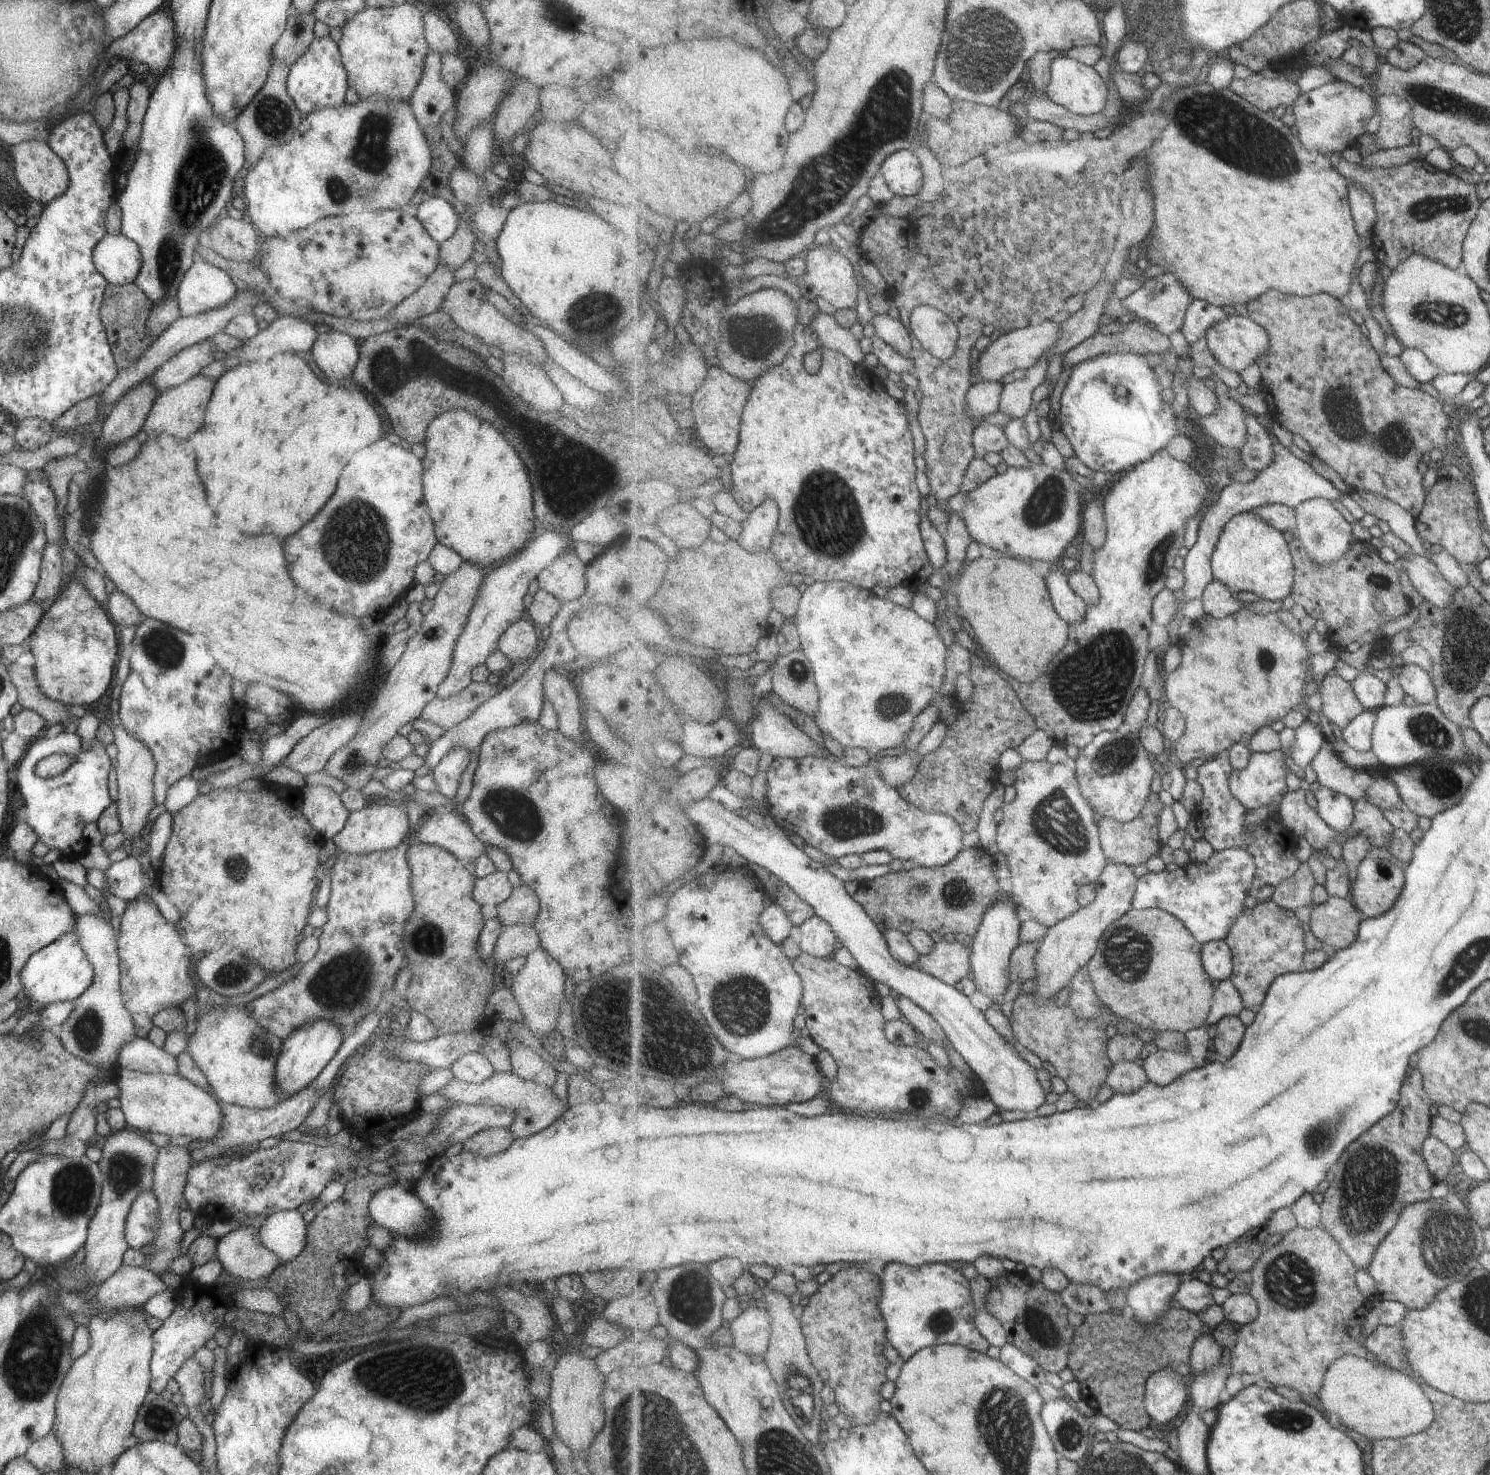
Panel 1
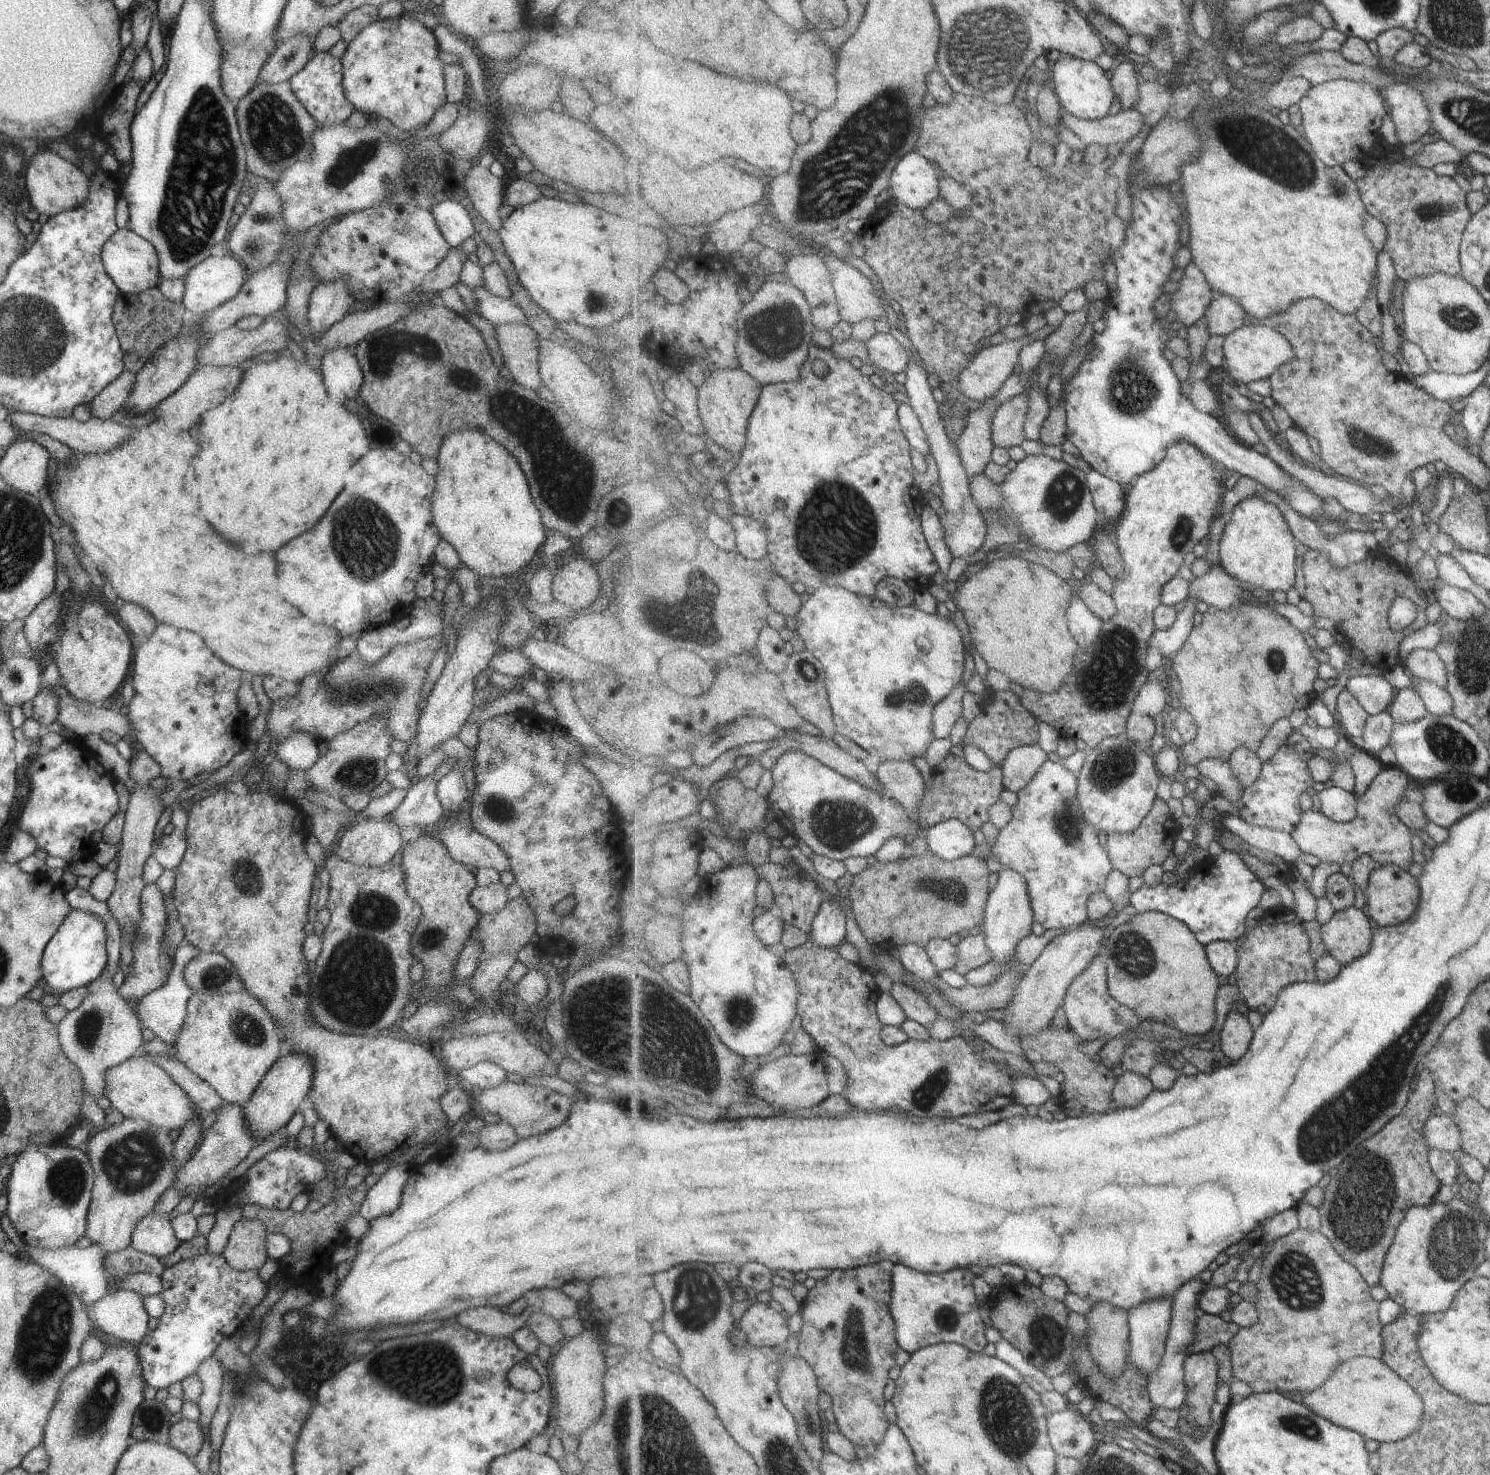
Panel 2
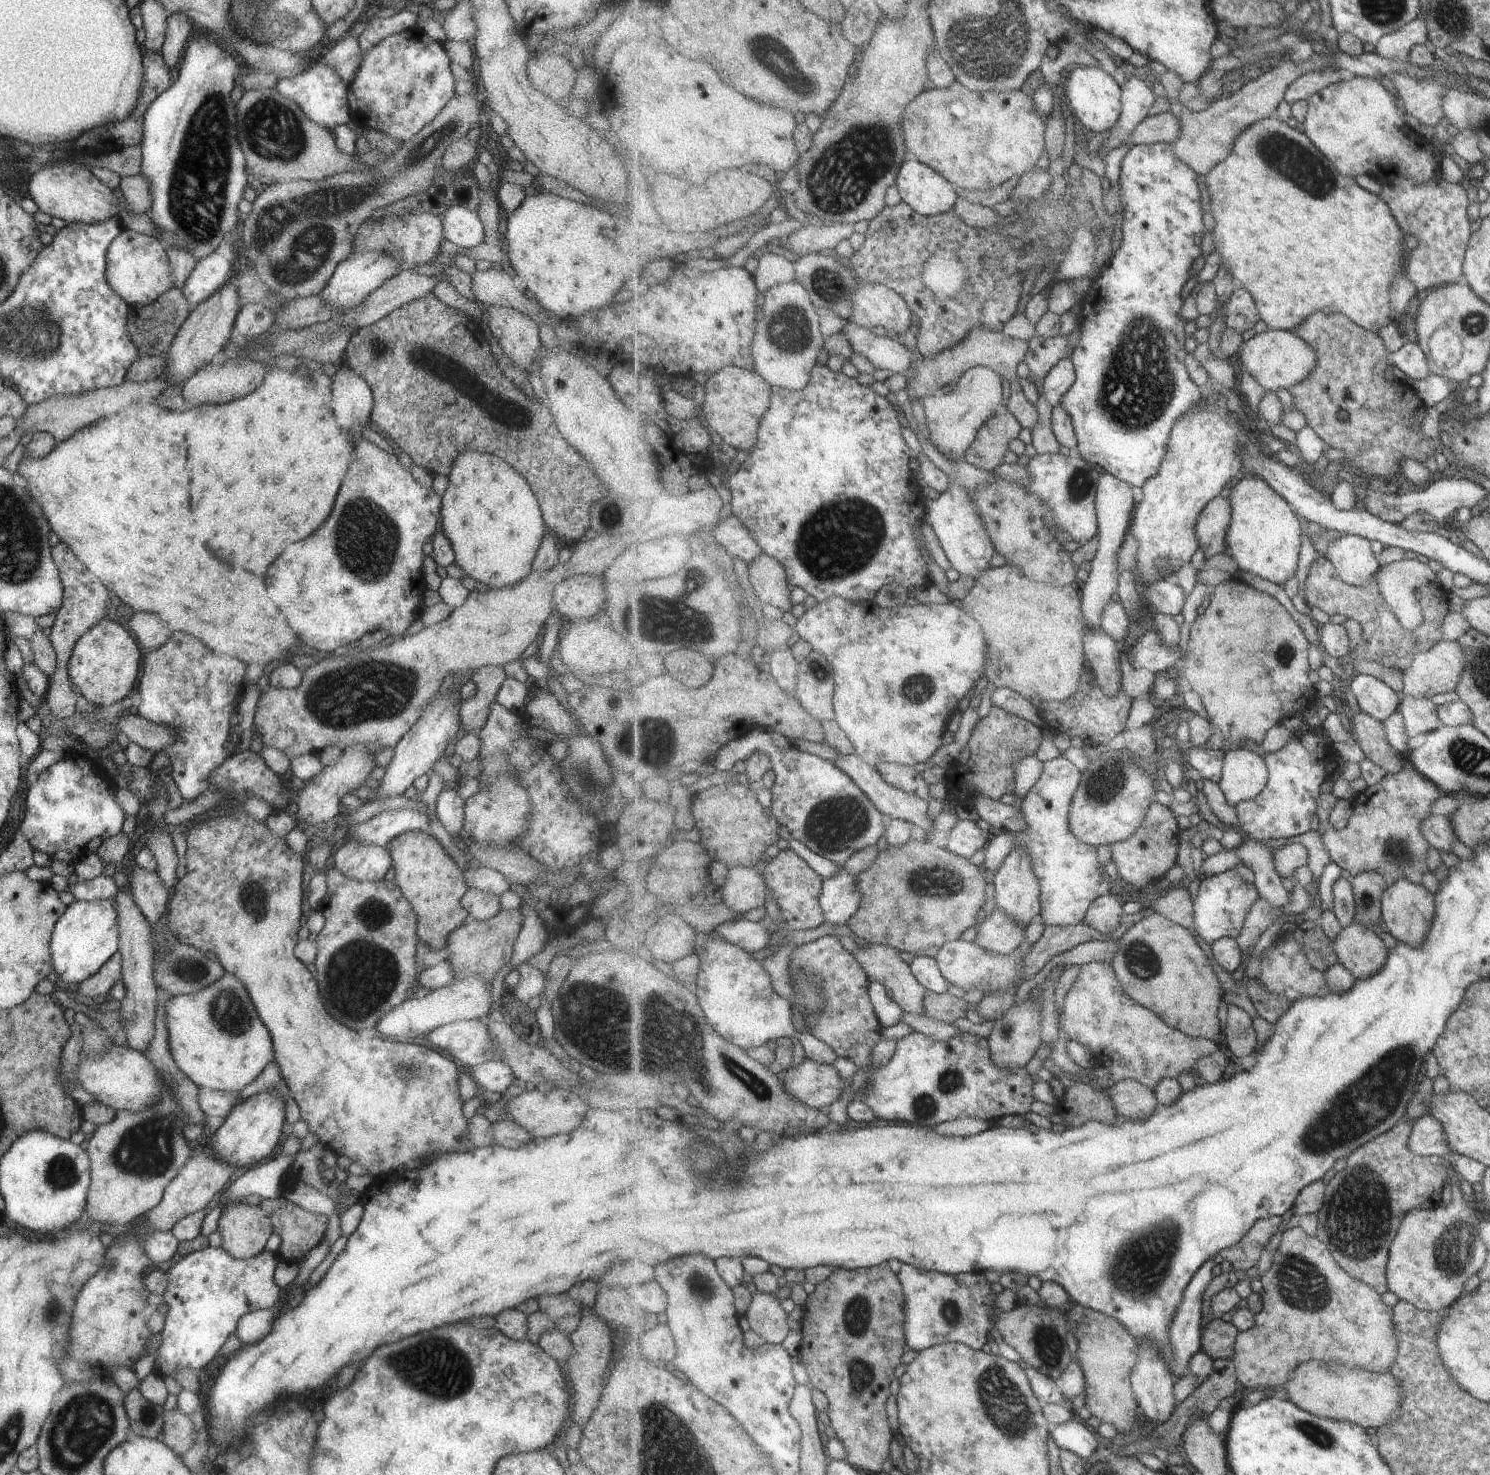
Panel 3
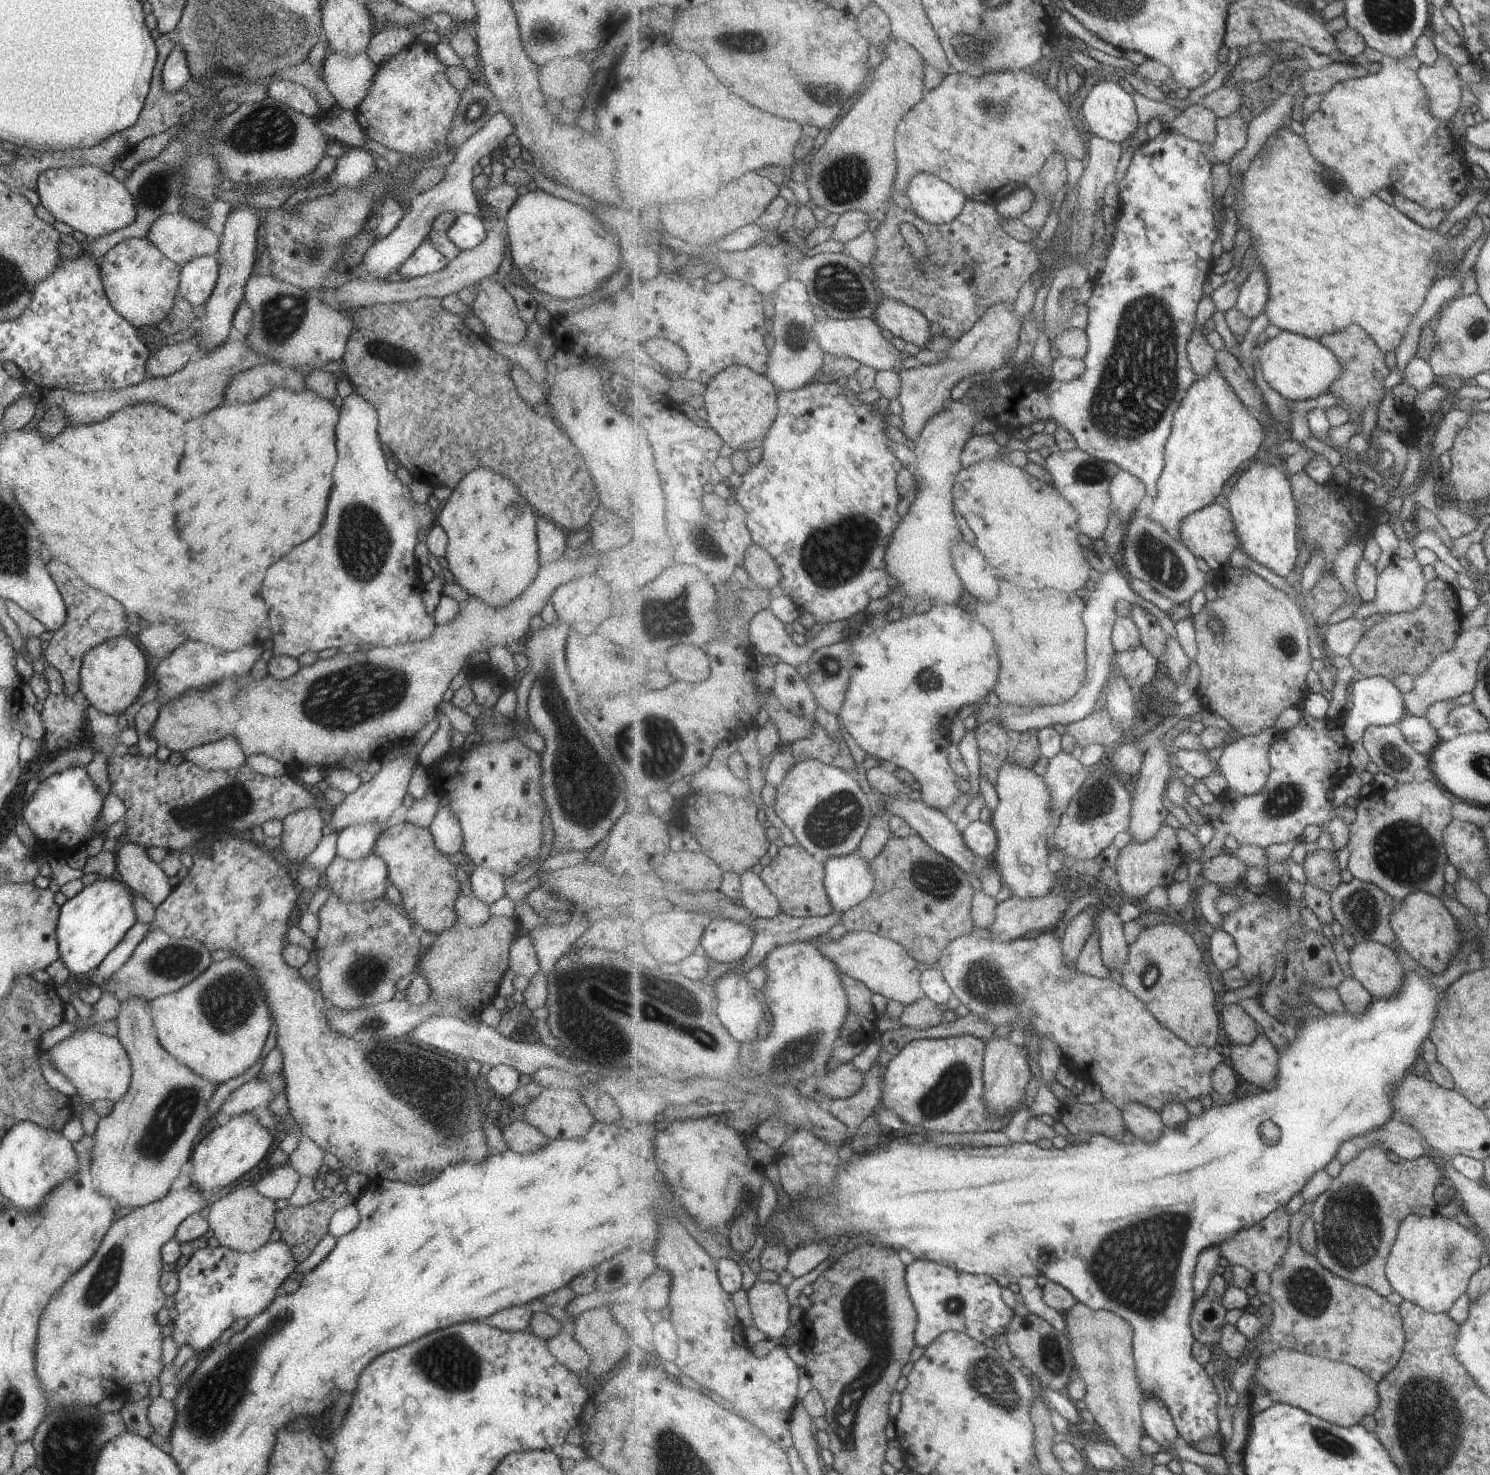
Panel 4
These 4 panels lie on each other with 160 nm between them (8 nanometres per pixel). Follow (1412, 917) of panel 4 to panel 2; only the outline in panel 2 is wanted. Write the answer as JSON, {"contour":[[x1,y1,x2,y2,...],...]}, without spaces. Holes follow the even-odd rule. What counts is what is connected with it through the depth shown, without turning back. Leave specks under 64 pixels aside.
{"contour":[[1383,864,1371,872,1366,891,1366,912,1379,927,1399,926,1403,922,1407,922,1407,918,1411,918,1411,914,1415,914,1419,902,1420,886,1418,880,1407,870,1395,864]]}

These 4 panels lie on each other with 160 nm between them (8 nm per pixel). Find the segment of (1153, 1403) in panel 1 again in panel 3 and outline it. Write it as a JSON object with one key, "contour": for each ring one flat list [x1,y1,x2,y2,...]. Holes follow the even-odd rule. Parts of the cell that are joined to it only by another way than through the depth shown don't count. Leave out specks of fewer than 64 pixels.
{"contour":[[1209,1259,1205,1264,1194,1274,1192,1281,1189,1283,1187,1289,1185,1289,1184,1297,1180,1308,1177,1311,1173,1324,1170,1328,1170,1335,1172,1345,1174,1348,1174,1360,1172,1361,1172,1367,1174,1368,1173,1376,1175,1380,1185,1376,1190,1372,1190,1360,1194,1354,1197,1354,1202,1350,1202,1340,1204,1337,1204,1316,1201,1316,1201,1310,1203,1310,1204,1294,1207,1287,1211,1284,1211,1281,1215,1278,1217,1273,1217,1265,1213,1259]]}

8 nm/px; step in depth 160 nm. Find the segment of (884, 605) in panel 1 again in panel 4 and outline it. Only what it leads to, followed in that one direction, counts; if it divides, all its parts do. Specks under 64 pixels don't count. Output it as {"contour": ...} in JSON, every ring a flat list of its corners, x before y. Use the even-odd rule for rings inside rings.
{"contour":[[935,604,924,609,924,612,912,613,909,616,901,617,899,620,884,624,883,619,871,619,867,617,866,622,860,624,856,629,847,628,843,640,852,646,852,656,850,657,850,679,849,688,846,694,842,711,840,712,841,723,845,730,852,736,865,753,888,760,894,763,898,768,911,771,916,780,921,784,921,800,925,801,931,808,945,812,947,808,951,808,959,798,959,782,958,775,951,769,949,764,949,734,951,734,951,724,953,718,961,712,961,708,969,706,969,704,979,704,979,702,987,702,989,694,996,690,996,686,1000,681,999,658,997,658,997,648,993,642,993,636,987,628,983,628,983,624,979,620,975,620,969,612,965,612,963,608,957,605]]}

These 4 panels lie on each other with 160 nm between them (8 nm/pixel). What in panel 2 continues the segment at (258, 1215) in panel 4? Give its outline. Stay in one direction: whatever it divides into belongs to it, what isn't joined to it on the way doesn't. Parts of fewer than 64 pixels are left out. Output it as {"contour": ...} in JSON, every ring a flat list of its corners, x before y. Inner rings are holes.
{"contour":[[237,1220,221,1252,225,1264,233,1270,256,1270,265,1263,265,1228,257,1220]]}

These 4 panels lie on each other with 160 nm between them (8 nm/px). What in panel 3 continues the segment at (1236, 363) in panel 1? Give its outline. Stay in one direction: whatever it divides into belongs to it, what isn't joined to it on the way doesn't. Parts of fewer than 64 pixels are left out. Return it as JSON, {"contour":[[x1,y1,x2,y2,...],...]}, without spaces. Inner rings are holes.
{"contour":[[1269,329,1255,334,1241,345,1238,354,1242,366,1270,392,1293,388,1309,378,1318,366,1316,350,1293,331]]}

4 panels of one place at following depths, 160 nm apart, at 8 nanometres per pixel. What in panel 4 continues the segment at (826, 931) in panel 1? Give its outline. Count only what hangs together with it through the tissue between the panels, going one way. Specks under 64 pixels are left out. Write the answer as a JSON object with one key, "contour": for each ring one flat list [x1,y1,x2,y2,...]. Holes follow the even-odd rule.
{"contour":[[860,852,831,857,826,866,825,886,834,910,845,914,865,902,876,889,872,866]]}

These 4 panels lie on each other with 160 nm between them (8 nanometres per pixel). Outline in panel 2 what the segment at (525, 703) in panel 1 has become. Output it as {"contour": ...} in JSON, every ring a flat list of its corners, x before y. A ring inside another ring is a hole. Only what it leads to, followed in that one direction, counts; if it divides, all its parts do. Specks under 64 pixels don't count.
{"contour":[[445,756,443,762,431,774,420,778,417,784,406,790,405,797,391,814,395,826,405,828,419,827,428,830,441,823,448,815,440,806,436,796,437,782,449,773,453,764,458,764,457,758]]}

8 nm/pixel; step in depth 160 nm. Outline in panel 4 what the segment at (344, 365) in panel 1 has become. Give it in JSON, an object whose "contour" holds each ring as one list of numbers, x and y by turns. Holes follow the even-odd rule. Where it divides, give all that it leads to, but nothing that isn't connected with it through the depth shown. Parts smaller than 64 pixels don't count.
{"contour":[[353,392,342,400,338,412,333,488,329,492,321,528,317,534,269,566,261,582,261,598,269,606,273,654,299,656,303,652,319,652,323,648,345,644,392,647,427,638,434,629,434,619,425,612,422,601,417,598,424,583,418,577,419,565,413,555,413,547,417,542,417,530,424,528,427,531,434,524,435,517,429,512,427,504,417,504,410,497,407,486,403,486,385,467,376,431,378,416,373,405]]}

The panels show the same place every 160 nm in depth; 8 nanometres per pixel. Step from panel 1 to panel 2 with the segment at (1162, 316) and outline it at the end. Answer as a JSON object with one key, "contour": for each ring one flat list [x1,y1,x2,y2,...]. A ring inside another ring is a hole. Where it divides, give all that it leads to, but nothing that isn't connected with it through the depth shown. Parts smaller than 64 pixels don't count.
{"contour":[[1191,261,1184,267,1179,287,1171,295,1169,310,1175,313,1176,326,1191,327,1205,317,1207,306,1215,299,1203,271]]}

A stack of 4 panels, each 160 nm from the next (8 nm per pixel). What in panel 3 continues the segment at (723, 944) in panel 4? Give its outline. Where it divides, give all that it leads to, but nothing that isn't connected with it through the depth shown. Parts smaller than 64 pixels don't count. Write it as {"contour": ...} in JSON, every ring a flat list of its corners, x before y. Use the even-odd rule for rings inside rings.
{"contour":[[737,917,717,925,713,932,722,941,733,943,749,954,763,950,770,944,770,933,761,920,751,921]]}

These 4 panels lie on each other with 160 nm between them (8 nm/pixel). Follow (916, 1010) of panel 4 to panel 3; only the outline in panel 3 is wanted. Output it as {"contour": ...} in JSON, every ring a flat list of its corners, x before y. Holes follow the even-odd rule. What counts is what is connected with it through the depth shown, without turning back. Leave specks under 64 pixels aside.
{"contour":[[928,990,923,1001,924,1014,921,1015,951,1024,953,1019,963,1018,971,1008,976,1010,976,1005,954,997,949,992,936,993]]}

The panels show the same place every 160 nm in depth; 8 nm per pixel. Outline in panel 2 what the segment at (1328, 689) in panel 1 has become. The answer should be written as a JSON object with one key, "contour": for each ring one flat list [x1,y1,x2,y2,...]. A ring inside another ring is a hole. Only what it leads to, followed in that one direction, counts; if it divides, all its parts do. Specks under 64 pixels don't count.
{"contour":[[1348,689,1339,694,1339,698,1337,698,1337,717,1335,718,1336,727,1344,730,1349,740,1360,743,1363,728,1365,728,1369,716]]}

